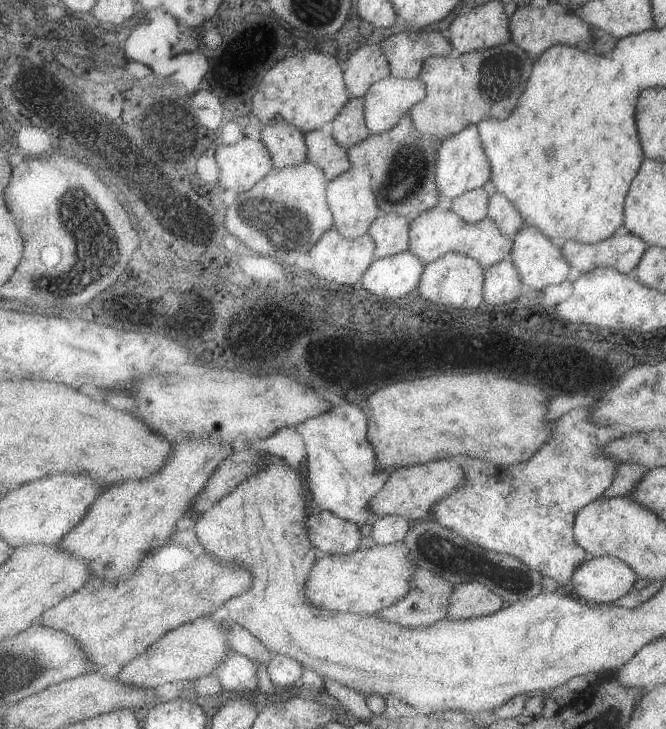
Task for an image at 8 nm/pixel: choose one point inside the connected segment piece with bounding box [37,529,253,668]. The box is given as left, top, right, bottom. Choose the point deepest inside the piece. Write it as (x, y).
(117, 622)

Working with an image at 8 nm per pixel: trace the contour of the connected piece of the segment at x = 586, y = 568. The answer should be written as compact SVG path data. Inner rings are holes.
M614 556L588 557L583 566L579 566L575 571L571 583L574 595L588 603L609 604L617 600L632 589L633 582L636 580L634 569Z

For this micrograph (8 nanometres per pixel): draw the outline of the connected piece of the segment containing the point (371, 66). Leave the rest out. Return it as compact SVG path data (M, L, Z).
M381 45L363 46L345 62L344 75L351 98L365 97L375 83L391 75L390 61Z

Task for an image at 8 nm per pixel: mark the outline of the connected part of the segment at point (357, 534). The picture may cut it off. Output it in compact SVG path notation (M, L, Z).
M321 511L307 518L307 532L320 554L348 555L357 552L363 542L360 525L343 520L335 512Z

